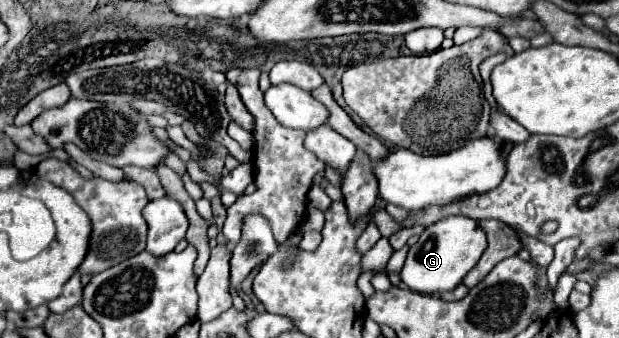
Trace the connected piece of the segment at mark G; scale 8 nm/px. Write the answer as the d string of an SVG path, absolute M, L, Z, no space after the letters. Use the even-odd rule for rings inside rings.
M447 216L427 226L419 236L419 242L409 248L405 266L401 270L401 280L407 288L421 294L439 294L453 290L461 284L463 276L477 264L487 248L487 236L479 228L479 222L465 216Z

